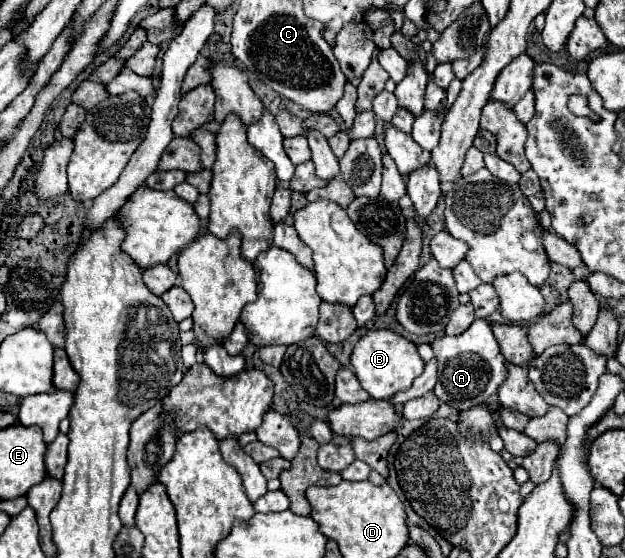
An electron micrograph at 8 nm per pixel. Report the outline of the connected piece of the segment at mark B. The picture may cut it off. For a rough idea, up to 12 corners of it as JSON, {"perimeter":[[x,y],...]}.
{"perimeter":[[370,330],[350,362],[374,400],[404,392],[424,372],[416,344]]}

